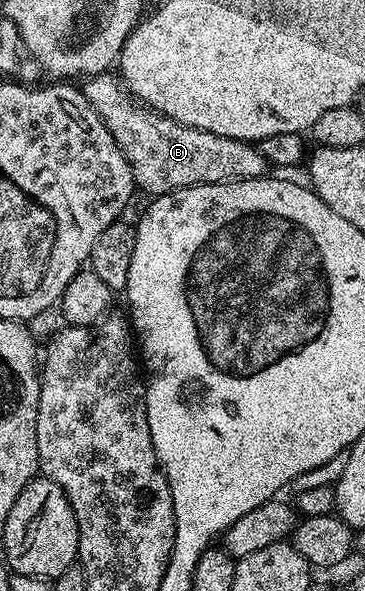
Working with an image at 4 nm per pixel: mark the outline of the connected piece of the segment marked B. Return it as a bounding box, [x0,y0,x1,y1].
[80,71,270,198]

